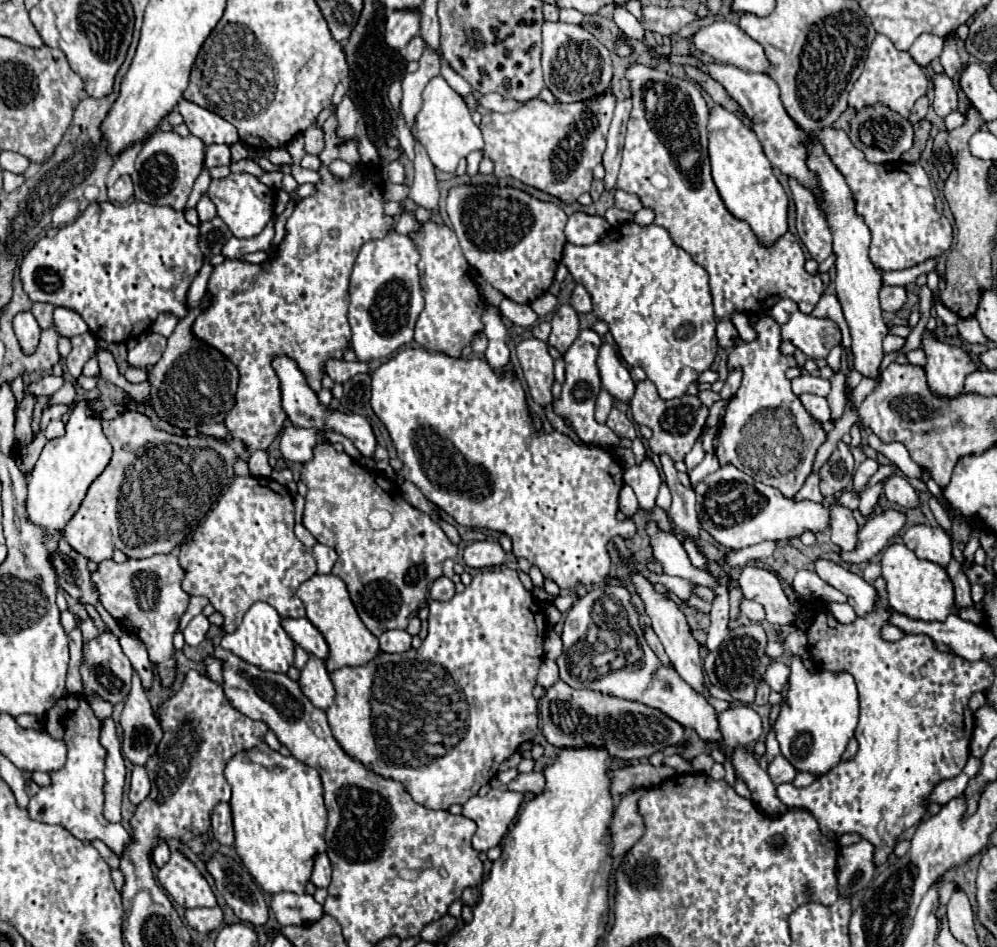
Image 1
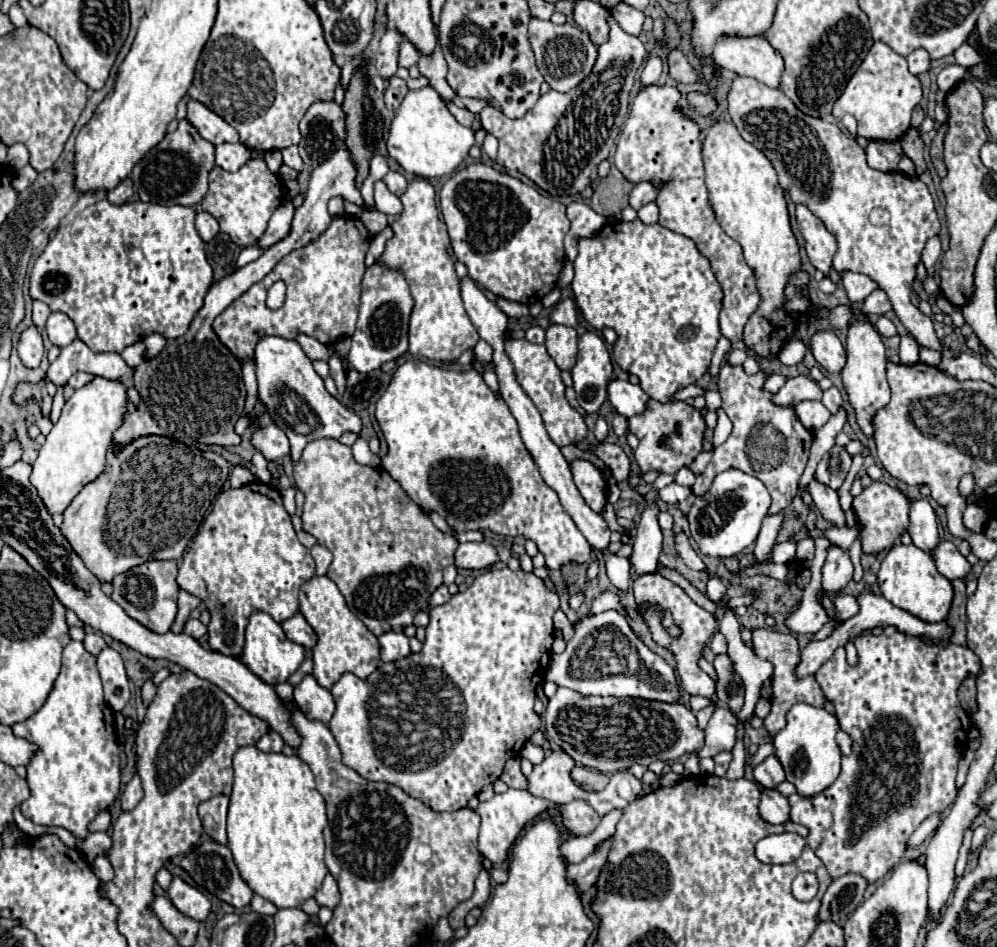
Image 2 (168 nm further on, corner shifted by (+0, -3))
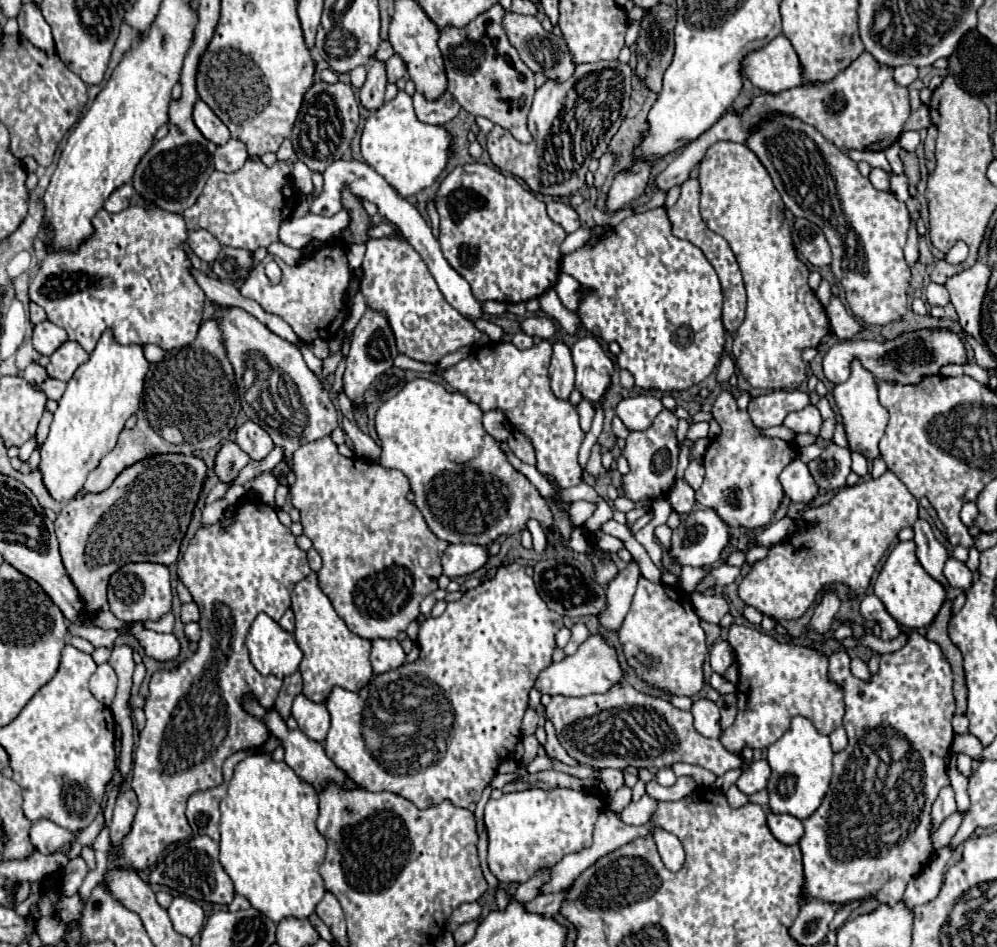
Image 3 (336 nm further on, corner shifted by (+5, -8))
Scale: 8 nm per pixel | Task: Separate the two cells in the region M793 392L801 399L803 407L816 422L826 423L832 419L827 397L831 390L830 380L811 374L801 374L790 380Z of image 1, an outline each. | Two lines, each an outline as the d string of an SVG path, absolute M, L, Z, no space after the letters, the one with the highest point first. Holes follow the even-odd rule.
M813 373L801 374L790 382L793 382L793 392L798 397L806 393L826 397L831 390L830 380L814 376Z
M806 393L801 394L798 398L801 399L803 407L816 422L826 423L829 419L832 419L827 397Z

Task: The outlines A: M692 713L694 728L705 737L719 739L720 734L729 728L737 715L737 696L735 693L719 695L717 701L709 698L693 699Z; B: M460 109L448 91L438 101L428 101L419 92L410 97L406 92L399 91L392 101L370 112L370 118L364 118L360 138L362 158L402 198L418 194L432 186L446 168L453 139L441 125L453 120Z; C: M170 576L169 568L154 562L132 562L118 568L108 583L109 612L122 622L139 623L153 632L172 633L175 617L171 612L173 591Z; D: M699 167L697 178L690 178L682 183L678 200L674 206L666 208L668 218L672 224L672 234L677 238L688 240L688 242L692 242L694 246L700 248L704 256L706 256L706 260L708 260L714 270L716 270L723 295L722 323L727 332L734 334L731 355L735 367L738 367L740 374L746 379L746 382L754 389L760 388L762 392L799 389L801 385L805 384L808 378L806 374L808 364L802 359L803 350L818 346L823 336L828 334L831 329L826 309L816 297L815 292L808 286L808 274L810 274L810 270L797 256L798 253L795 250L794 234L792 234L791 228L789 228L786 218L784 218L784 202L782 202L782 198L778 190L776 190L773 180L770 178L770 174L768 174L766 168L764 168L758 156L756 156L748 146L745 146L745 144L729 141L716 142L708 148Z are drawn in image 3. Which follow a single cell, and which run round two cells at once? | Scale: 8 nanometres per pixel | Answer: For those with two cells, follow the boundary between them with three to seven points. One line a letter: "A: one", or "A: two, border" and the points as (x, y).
A: two, border (715, 701), (720, 714), (719, 726), (723, 730)
B: two, border (412, 97), (413, 111), (416, 116), (426, 123), (440, 125)
C: two, border (170, 612), (167, 611), (156, 620), (141, 620), (138, 622)
D: two, border (697, 178), (700, 217), (729, 245), (742, 277), (746, 304), (743, 319), (733, 333)

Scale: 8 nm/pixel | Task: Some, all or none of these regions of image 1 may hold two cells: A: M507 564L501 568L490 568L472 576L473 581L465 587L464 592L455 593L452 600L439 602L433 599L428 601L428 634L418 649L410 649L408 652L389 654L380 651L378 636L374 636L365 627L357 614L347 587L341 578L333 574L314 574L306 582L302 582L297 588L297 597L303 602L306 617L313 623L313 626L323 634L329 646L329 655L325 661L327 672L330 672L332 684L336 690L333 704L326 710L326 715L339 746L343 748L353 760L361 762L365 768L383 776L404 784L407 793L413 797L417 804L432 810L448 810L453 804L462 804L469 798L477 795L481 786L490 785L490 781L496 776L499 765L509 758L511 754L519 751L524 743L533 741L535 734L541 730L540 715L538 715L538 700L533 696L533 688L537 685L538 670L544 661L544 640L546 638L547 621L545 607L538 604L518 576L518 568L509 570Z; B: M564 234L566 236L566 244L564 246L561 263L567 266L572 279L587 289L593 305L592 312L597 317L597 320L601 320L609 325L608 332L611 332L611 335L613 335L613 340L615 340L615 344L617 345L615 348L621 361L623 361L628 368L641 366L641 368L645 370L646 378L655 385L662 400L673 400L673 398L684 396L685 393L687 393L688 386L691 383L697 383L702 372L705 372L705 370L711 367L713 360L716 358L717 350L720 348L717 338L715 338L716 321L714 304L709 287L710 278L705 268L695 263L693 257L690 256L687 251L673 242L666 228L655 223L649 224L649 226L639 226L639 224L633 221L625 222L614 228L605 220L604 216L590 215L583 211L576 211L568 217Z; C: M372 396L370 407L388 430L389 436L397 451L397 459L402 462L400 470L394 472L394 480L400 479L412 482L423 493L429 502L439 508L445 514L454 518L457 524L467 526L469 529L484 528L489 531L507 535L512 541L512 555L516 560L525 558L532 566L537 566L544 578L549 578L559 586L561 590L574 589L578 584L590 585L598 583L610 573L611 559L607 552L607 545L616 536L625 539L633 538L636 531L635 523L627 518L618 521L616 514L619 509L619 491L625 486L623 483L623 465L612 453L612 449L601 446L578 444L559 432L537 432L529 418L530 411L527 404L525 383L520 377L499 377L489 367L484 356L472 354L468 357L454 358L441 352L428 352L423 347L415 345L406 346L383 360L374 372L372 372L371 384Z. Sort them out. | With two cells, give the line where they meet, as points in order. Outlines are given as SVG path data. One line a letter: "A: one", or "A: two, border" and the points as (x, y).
A: two, border (380, 653), (364, 665), (339, 667), (330, 673)
B: two, border (612, 228), (593, 243), (581, 245), (566, 243)
C: one

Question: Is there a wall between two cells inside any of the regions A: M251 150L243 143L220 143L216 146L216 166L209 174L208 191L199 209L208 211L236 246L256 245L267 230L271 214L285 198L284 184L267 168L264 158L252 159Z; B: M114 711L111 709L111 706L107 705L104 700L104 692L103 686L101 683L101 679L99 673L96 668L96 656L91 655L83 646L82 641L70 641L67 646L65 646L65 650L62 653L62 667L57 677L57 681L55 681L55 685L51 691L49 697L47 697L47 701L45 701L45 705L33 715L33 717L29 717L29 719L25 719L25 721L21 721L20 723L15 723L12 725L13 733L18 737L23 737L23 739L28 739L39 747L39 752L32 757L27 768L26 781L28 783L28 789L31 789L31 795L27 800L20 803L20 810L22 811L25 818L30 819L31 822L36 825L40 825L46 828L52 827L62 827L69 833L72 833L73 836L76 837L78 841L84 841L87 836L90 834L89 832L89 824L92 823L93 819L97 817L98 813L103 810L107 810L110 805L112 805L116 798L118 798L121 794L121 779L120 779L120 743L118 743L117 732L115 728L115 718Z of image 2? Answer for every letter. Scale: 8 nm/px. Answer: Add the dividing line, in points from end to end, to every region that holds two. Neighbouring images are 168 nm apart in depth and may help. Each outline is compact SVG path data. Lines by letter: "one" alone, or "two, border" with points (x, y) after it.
A: two, border (251, 159), (234, 171), (216, 166)
B: one

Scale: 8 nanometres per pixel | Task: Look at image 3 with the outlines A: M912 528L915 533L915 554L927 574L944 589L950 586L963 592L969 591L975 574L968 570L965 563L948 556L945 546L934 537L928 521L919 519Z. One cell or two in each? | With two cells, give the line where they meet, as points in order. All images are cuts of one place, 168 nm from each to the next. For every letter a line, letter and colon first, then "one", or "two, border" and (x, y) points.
A: two, border (948, 556), (942, 567), (942, 573), (949, 585)

